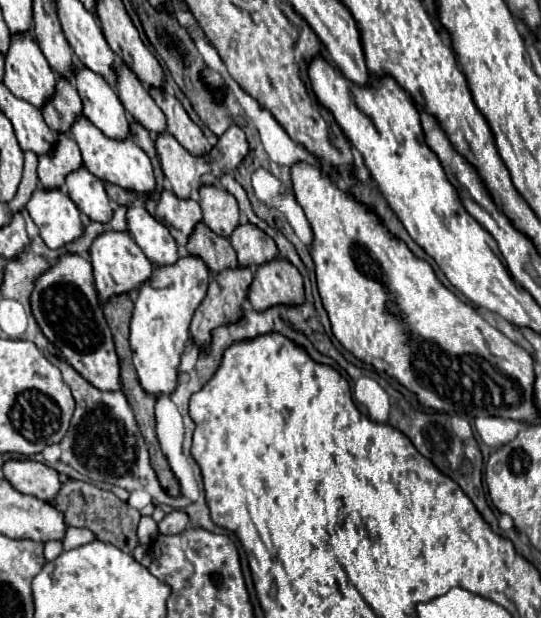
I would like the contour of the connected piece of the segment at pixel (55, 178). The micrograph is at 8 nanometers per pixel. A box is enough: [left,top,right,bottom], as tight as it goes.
[39,133,83,189]

